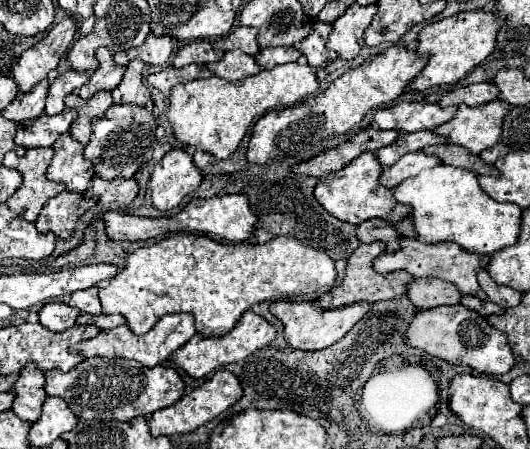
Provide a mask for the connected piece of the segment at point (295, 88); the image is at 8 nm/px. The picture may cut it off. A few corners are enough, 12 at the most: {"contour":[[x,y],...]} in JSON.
{"contour":[[306,62],[176,84],[180,144],[228,158],[250,122],[316,90]]}

